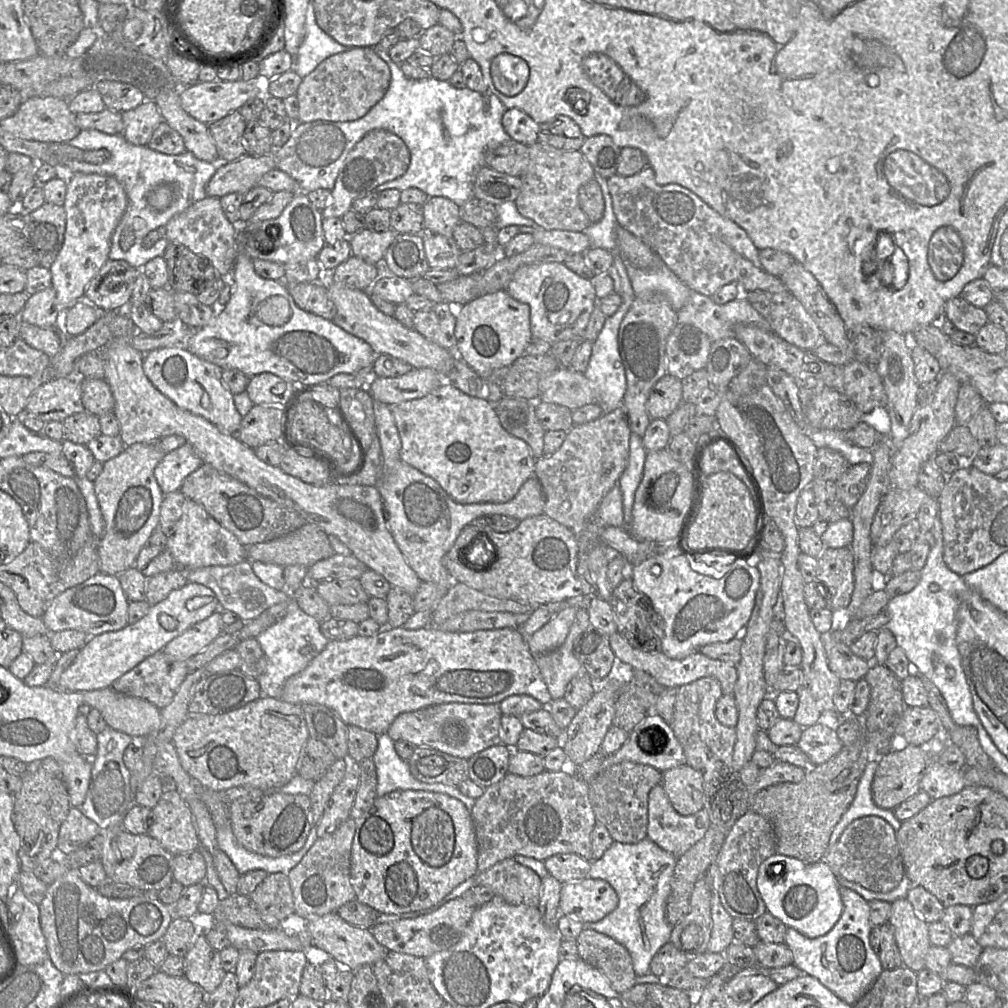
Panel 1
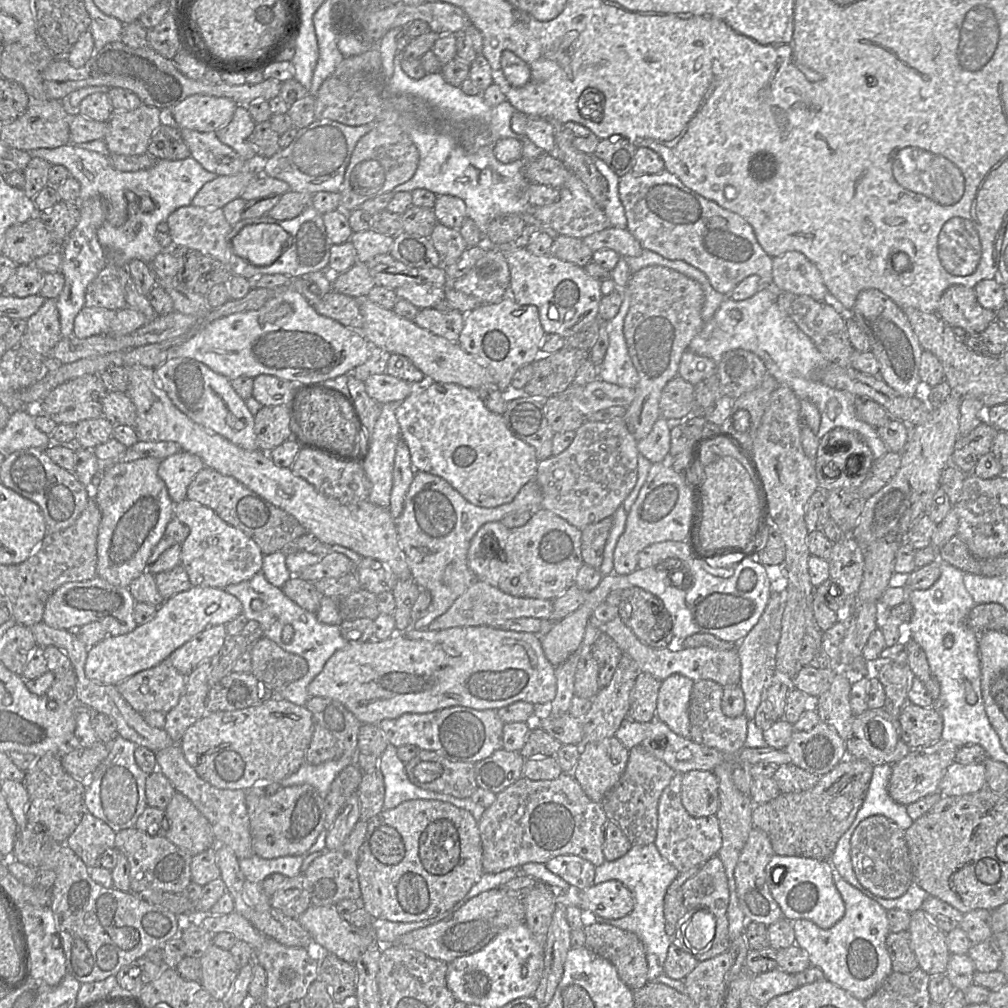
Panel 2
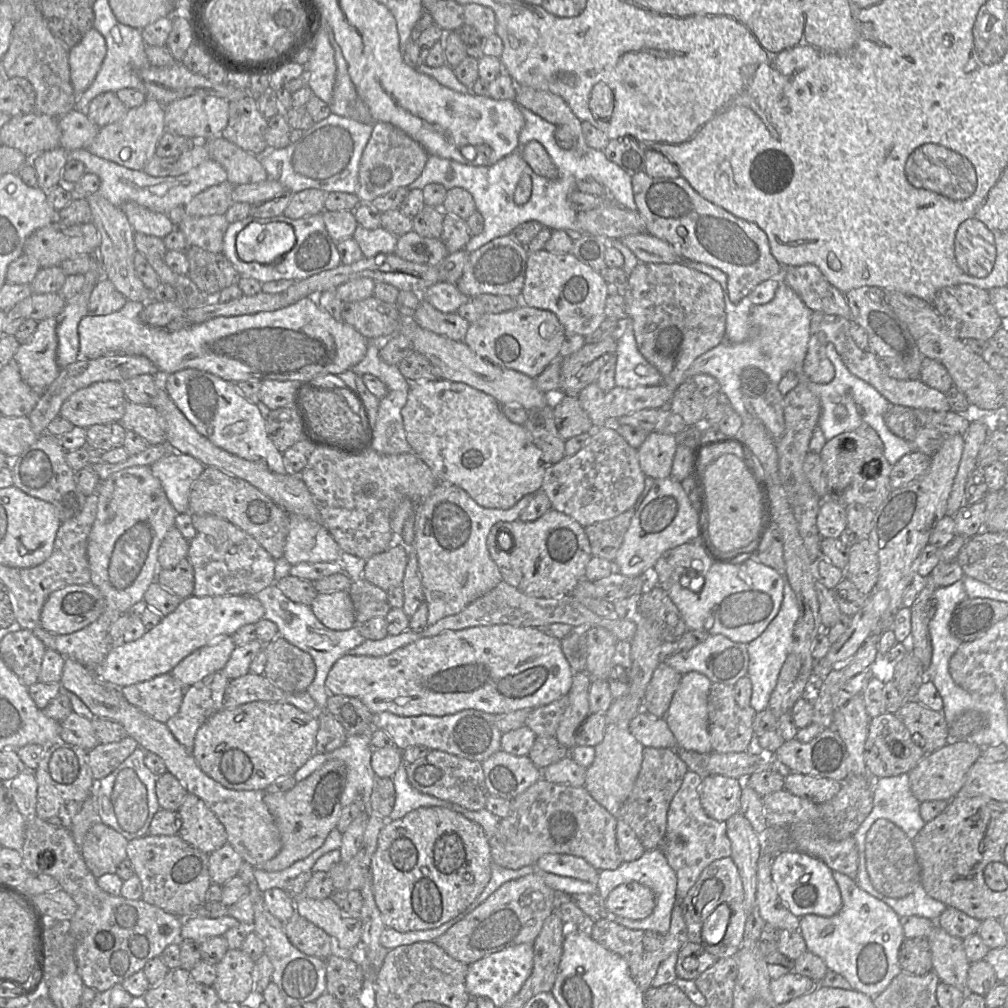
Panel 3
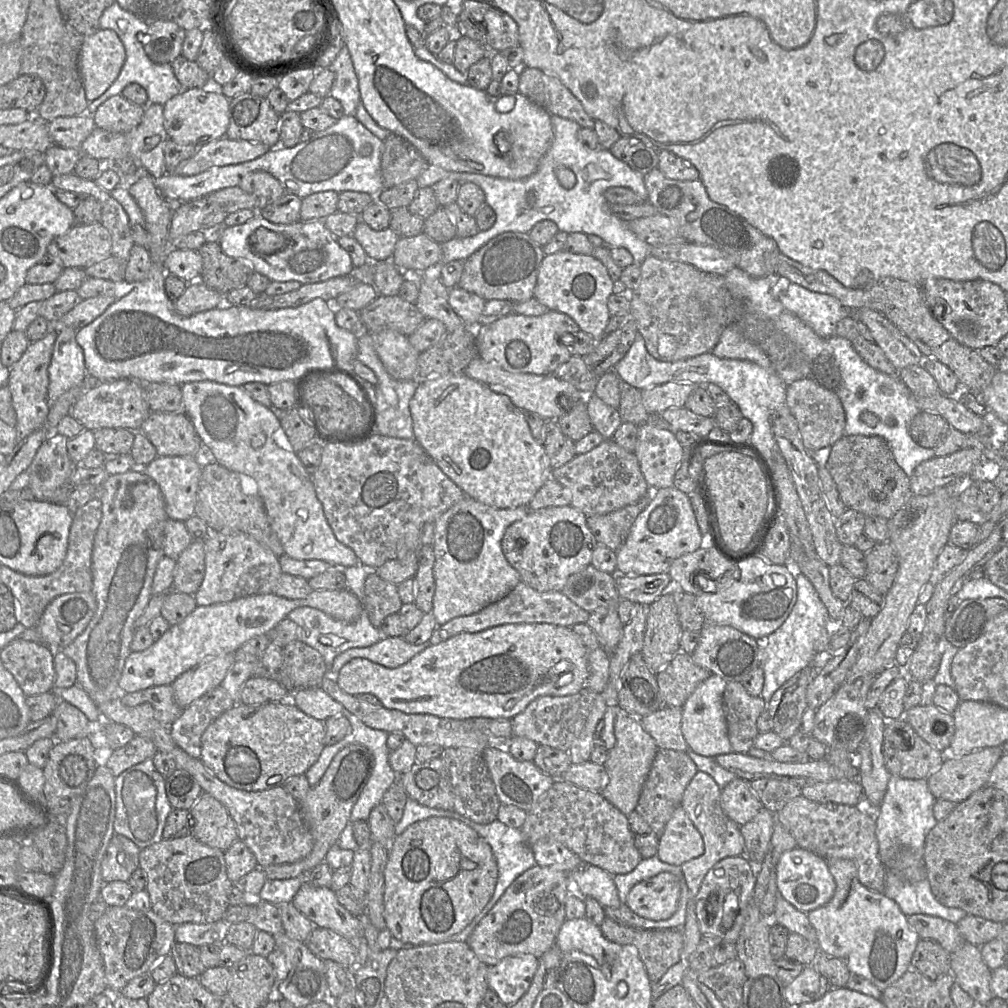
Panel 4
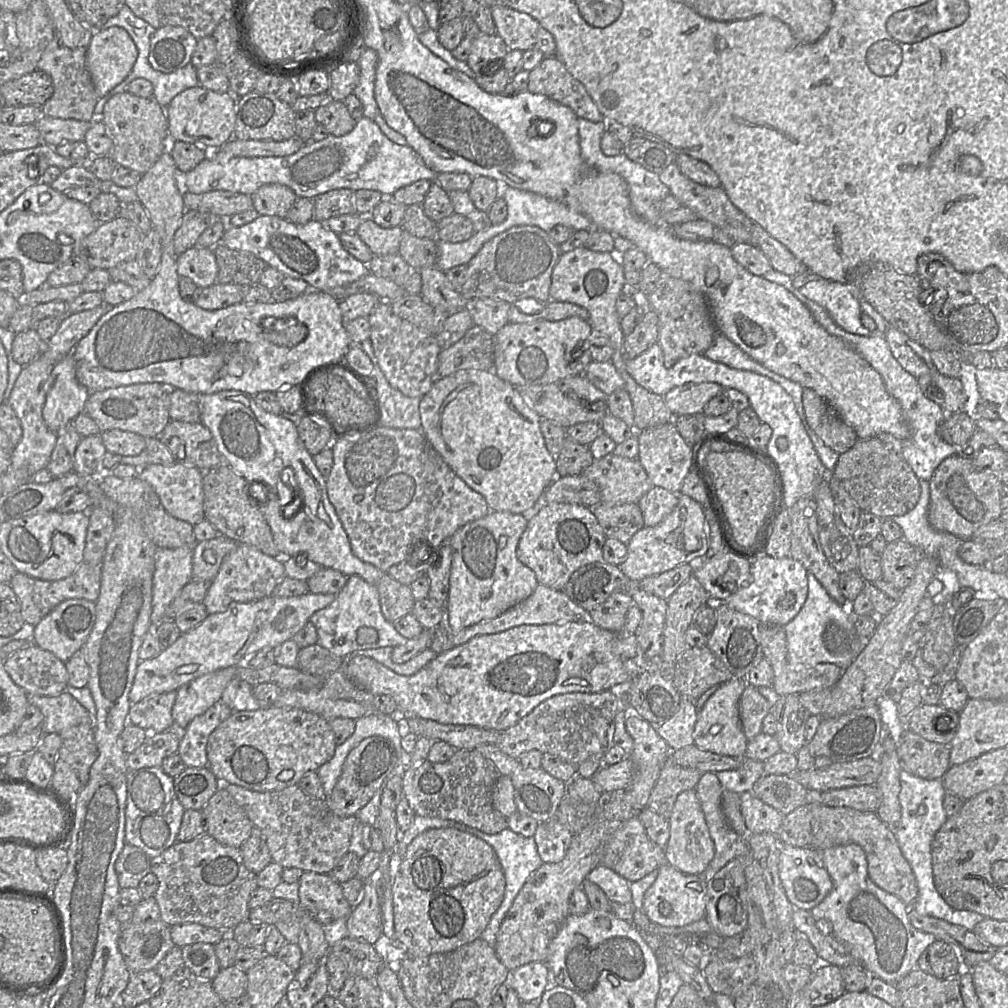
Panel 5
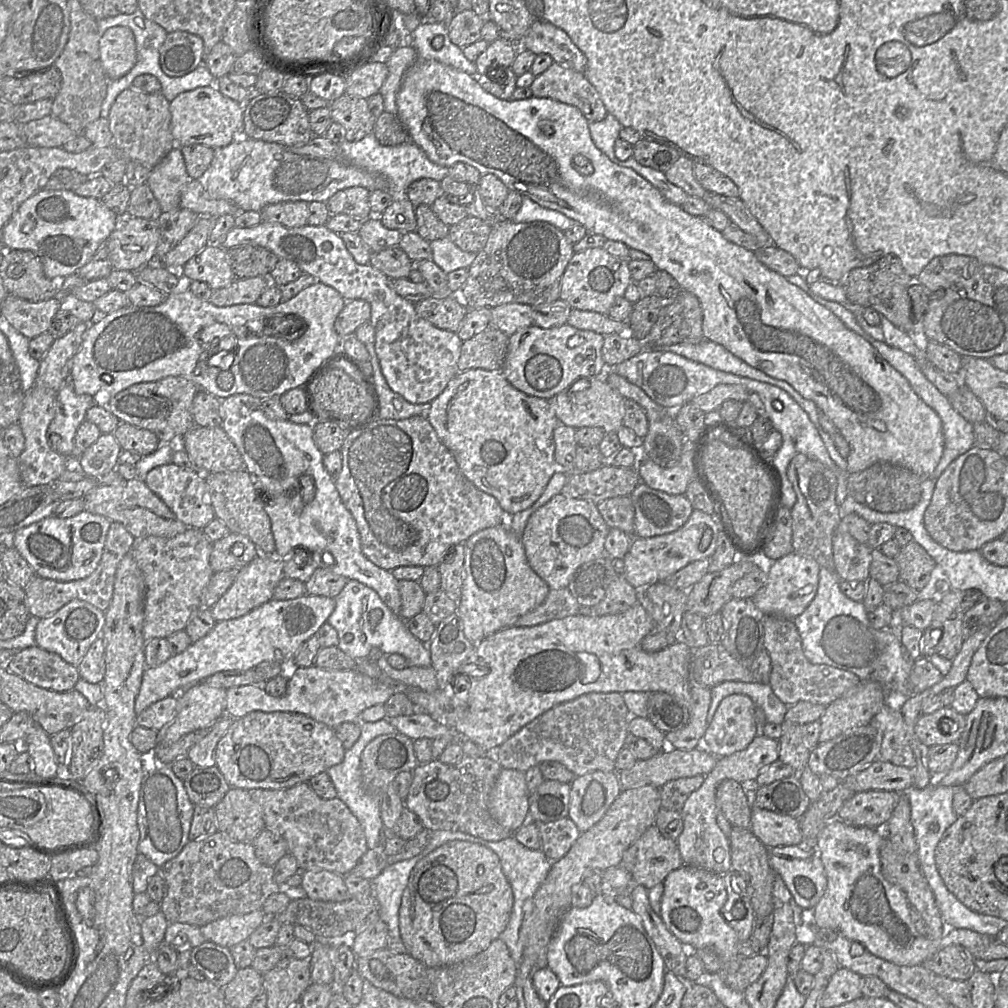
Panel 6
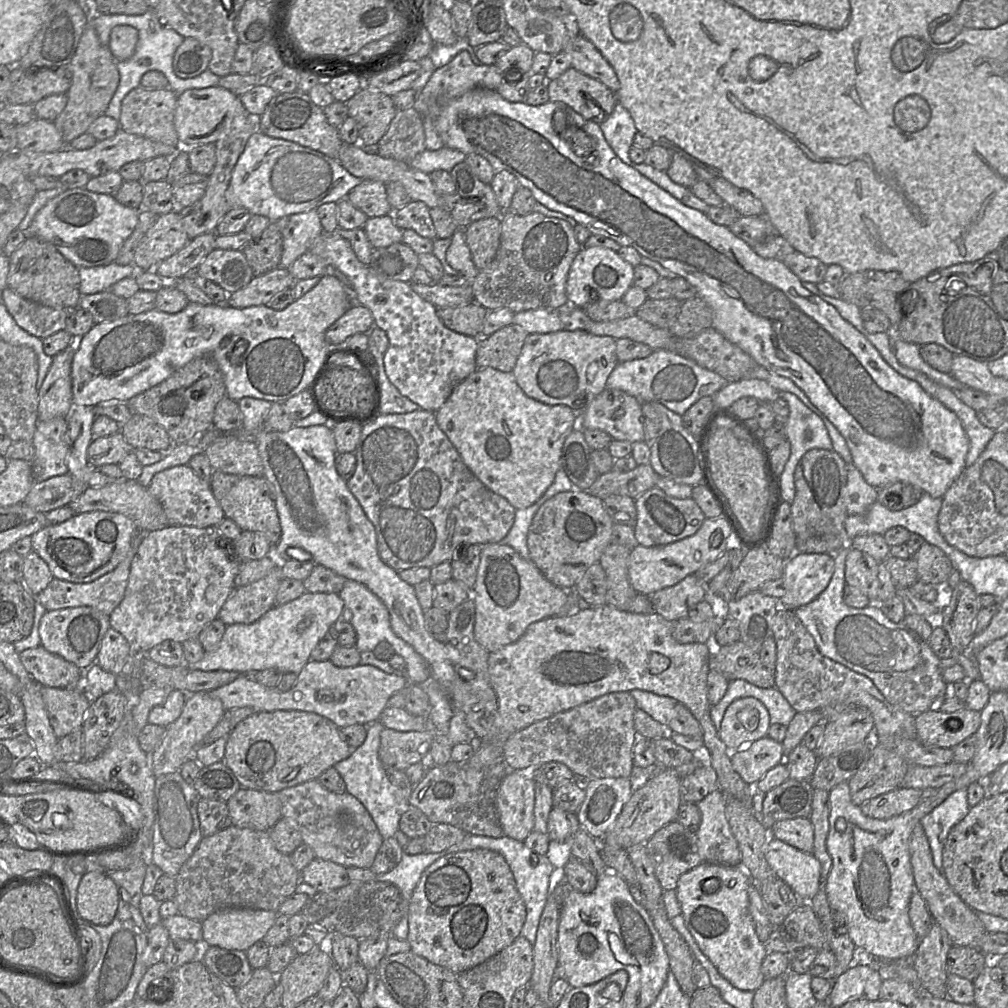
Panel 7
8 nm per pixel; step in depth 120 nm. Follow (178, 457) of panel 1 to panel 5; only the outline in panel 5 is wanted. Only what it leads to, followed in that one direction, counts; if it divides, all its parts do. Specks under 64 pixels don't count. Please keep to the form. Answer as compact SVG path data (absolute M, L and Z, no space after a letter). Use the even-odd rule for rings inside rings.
M174 462L171 465L148 465L139 478L152 486L159 496L162 507L173 517L196 525L205 519L204 514L204 473L199 469Z

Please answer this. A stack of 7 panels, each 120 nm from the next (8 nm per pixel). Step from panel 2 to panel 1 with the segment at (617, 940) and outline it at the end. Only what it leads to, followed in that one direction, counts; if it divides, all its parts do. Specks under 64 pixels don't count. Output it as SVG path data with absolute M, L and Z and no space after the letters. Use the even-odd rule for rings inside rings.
M584 929L576 941L579 958L598 969L616 992L621 994L636 984L632 958L623 945L591 929Z

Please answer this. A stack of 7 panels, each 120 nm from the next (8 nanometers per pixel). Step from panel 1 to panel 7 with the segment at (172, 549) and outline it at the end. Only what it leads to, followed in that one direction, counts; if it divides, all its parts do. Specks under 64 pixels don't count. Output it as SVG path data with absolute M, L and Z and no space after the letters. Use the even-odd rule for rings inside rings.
M279 567L256 582L236 588L222 606L218 618L226 626L256 622L276 605L282 579Z

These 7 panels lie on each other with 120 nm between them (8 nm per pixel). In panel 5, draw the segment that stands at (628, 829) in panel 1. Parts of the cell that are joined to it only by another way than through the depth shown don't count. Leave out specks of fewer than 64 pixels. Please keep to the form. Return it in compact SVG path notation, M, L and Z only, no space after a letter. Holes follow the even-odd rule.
M666 759L649 796L647 808L669 819L678 795L695 789L703 773Z

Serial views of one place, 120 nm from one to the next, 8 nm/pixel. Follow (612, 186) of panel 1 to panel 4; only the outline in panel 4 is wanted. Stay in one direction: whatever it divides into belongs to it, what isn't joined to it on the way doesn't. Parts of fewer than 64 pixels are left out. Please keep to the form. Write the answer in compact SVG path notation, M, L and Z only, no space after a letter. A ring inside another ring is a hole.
M655 168L644 175L644 183L647 190L646 201L656 208L657 214L673 221L679 234L687 242L720 250L736 268L751 277L762 278L775 272L775 241L726 206L712 201L700 180L670 179Z

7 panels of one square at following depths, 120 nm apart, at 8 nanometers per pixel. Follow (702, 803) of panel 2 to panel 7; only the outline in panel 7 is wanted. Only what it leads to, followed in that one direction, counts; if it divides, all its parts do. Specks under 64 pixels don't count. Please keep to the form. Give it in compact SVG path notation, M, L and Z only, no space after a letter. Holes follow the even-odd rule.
M809 818L777 821L770 830L770 836L798 850L813 853L814 828Z

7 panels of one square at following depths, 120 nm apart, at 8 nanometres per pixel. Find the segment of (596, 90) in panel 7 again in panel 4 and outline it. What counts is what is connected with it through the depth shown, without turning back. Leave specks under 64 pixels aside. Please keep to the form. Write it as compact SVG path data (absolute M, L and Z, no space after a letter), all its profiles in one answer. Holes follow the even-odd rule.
M524 67L519 70L519 93L551 115L573 120L582 128L594 128L595 120L559 79L537 68Z

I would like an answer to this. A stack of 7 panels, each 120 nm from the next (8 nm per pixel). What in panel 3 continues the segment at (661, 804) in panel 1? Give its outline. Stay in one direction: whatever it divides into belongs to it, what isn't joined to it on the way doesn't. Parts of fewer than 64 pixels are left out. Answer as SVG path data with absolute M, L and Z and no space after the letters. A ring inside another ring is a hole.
M689 770L684 775L682 784L669 806L664 844L658 847L676 873L676 896L680 904L709 864L731 856L726 822L709 817L701 805L698 792L701 781L702 777L693 771Z

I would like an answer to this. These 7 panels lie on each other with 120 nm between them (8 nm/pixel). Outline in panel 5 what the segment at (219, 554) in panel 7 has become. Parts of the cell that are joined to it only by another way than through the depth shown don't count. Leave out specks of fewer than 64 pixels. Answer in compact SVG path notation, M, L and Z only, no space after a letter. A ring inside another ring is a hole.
M193 547L157 548L153 575L152 626L165 619L168 606L184 586L193 580Z

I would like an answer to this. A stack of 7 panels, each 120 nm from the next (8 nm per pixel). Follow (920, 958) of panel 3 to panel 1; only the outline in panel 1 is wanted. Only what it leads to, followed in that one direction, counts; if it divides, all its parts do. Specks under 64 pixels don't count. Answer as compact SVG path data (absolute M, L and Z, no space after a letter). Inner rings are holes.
M888 924L873 926L869 938L871 947L878 956L883 970L902 967L903 962L894 931Z

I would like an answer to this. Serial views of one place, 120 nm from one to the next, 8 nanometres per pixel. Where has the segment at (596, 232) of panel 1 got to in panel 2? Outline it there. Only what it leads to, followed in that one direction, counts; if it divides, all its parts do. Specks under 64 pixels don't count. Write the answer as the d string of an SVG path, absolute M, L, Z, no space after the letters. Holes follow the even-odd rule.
M593 157L593 163L608 182L608 197L603 209L610 227L627 228L627 218L618 192L620 177L598 157Z

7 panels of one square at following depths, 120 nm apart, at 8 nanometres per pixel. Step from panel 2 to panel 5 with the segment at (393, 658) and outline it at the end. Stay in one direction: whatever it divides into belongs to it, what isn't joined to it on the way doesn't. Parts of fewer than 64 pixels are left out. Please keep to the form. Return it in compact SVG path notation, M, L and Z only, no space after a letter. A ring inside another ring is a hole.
M590 621L562 622L544 625L521 625L497 634L476 636L466 643L455 646L438 654L426 666L410 676L396 674L381 663L365 656L358 656L351 659L344 669L344 672L354 683L364 688L372 695L387 695L392 697L398 706L399 716L418 716L423 719L436 721L440 724L471 725L485 729L505 731L517 724L540 703L553 696L577 692L599 693L603 691L610 691L620 684L629 683L632 679L631 670L629 671L625 665L625 661L617 657L612 651L613 640L616 636L617 634L599 628Z

